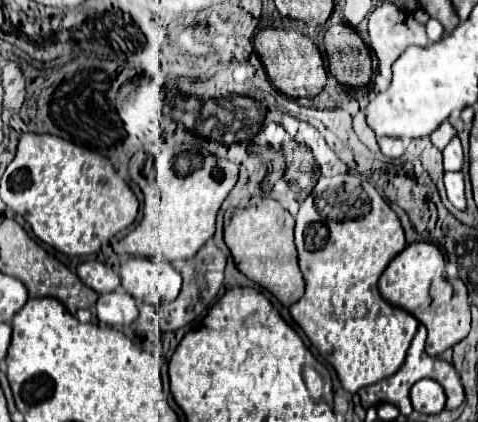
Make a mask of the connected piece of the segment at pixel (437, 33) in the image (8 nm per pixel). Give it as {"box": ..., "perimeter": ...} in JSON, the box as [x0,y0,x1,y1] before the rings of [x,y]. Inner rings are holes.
{"box":[426,19,444,41],"perimeter":[[[430,19],[430,21],[426,23],[426,33],[428,33],[430,41],[440,41],[440,39],[444,37],[444,27],[442,27],[440,21]]]}

